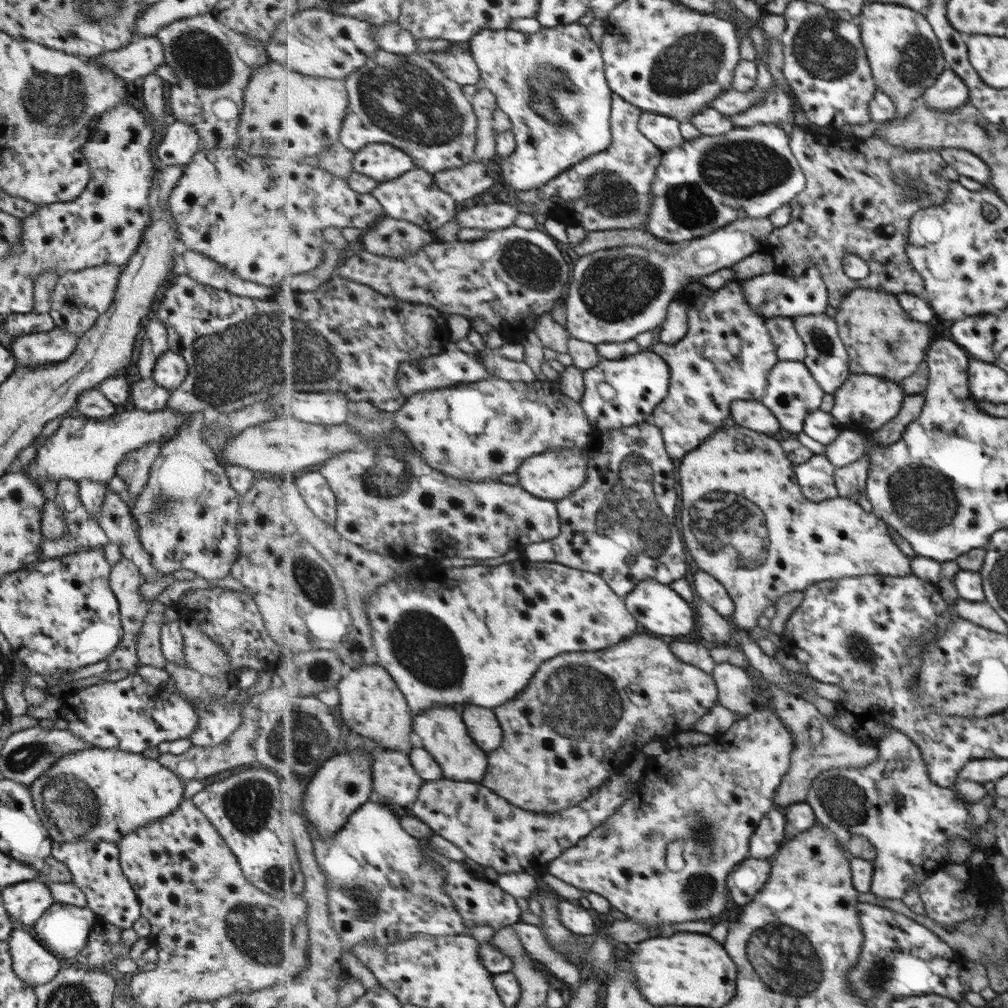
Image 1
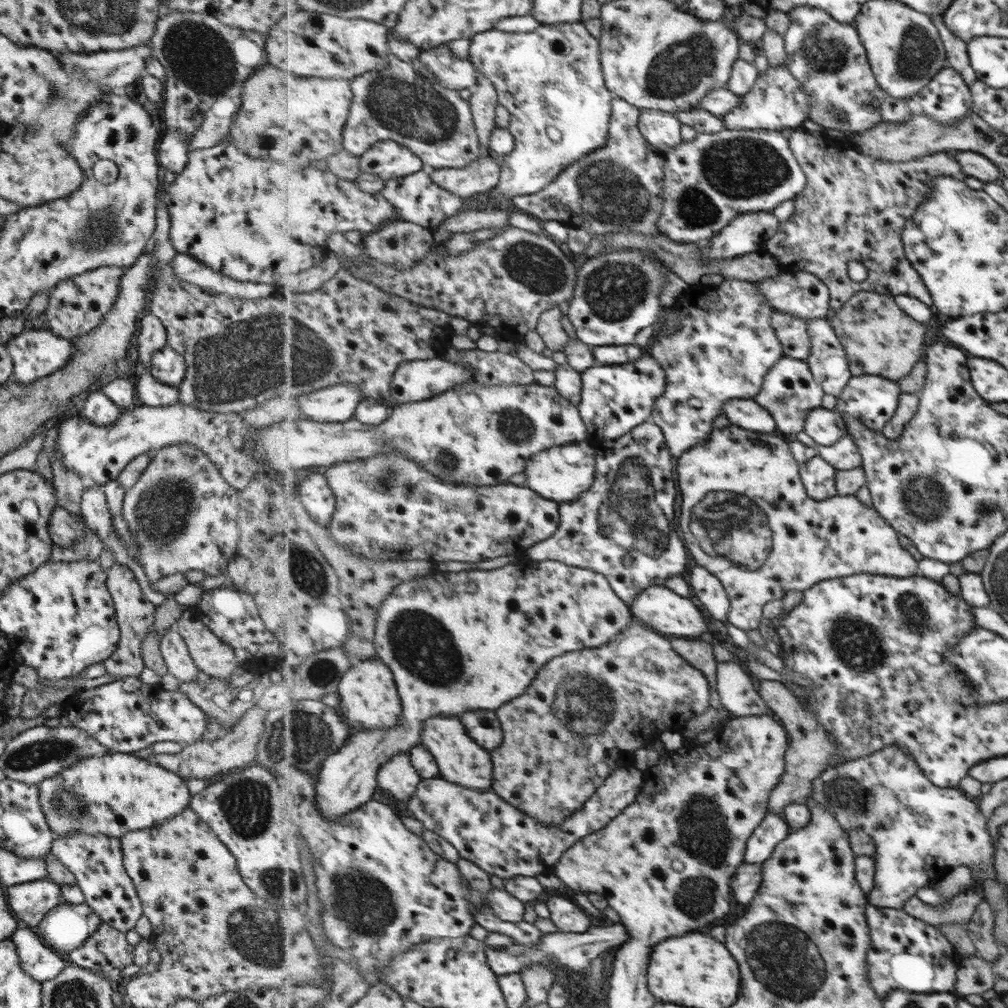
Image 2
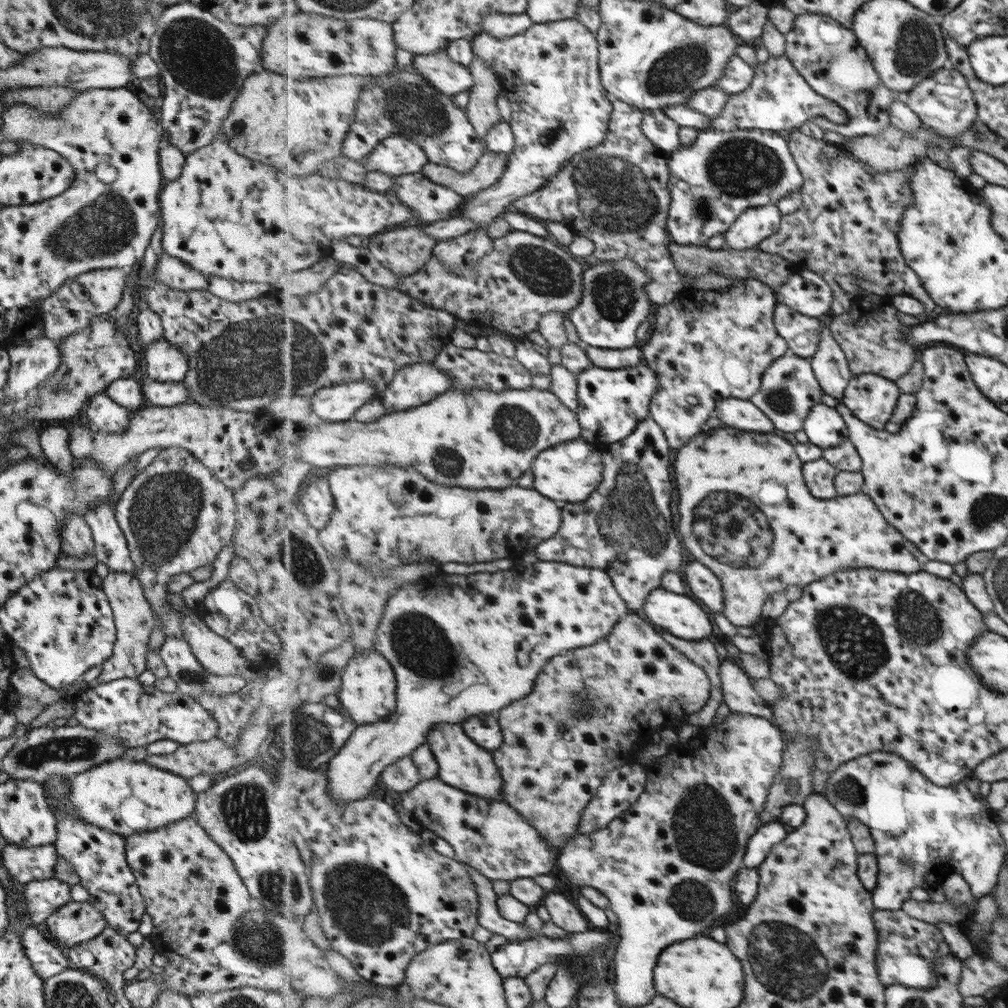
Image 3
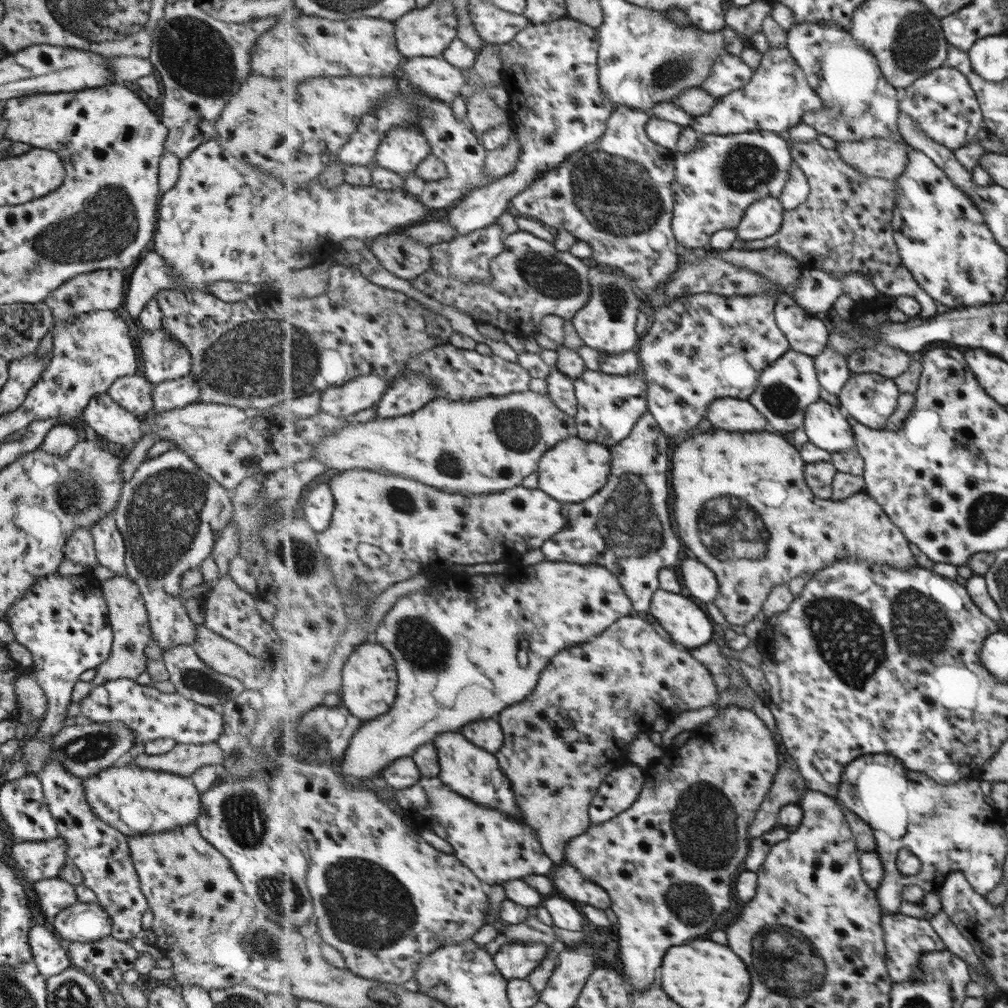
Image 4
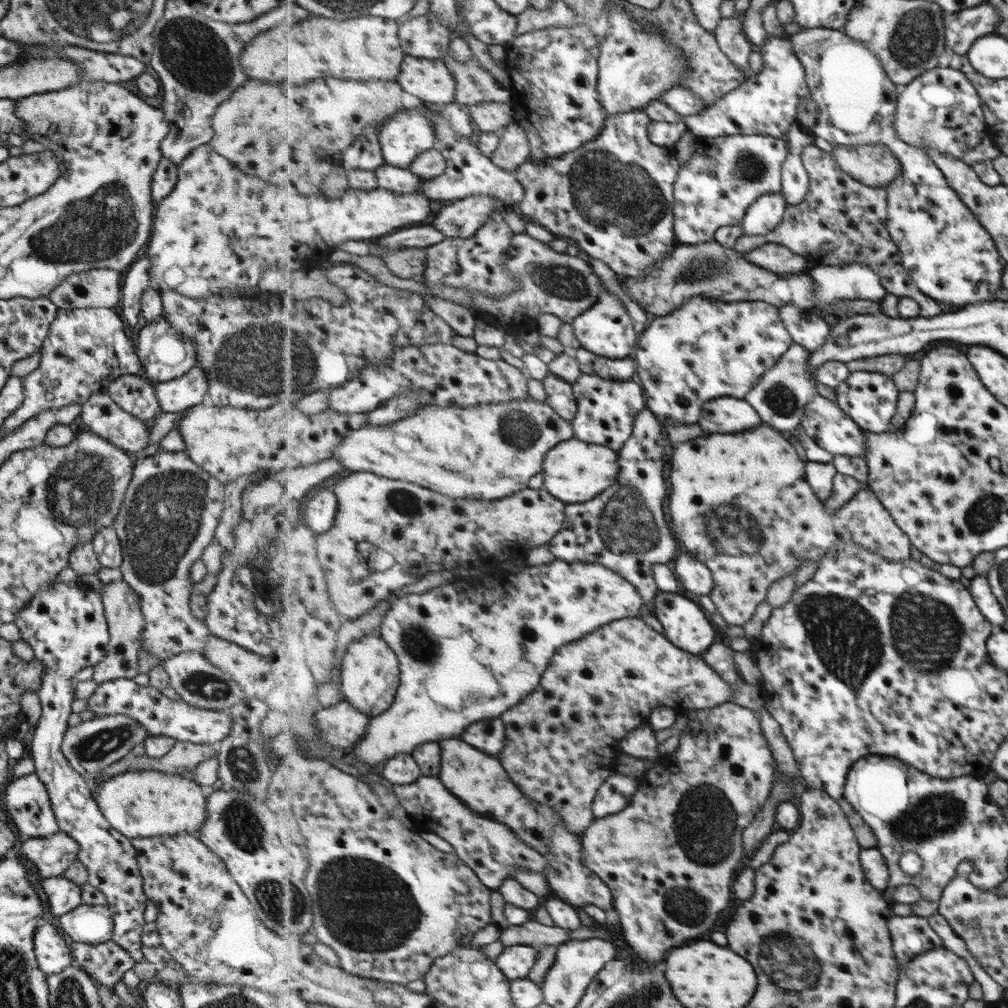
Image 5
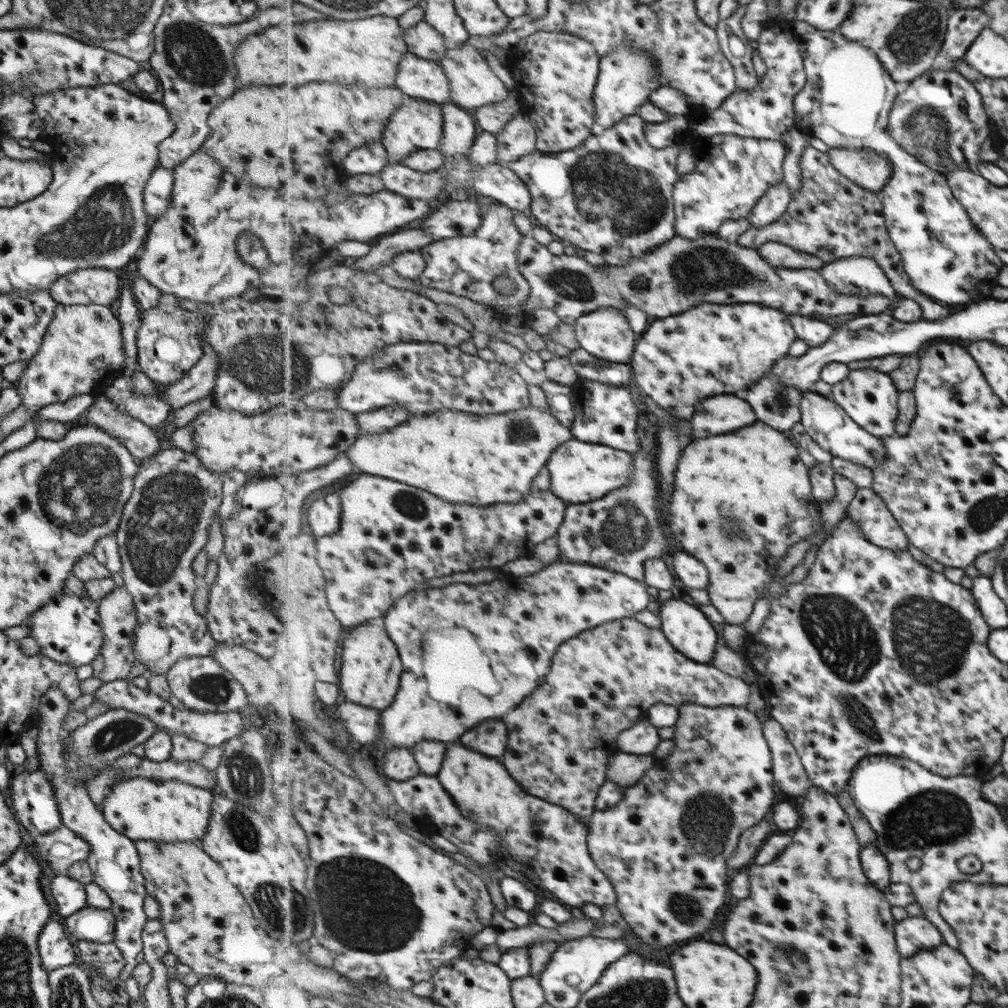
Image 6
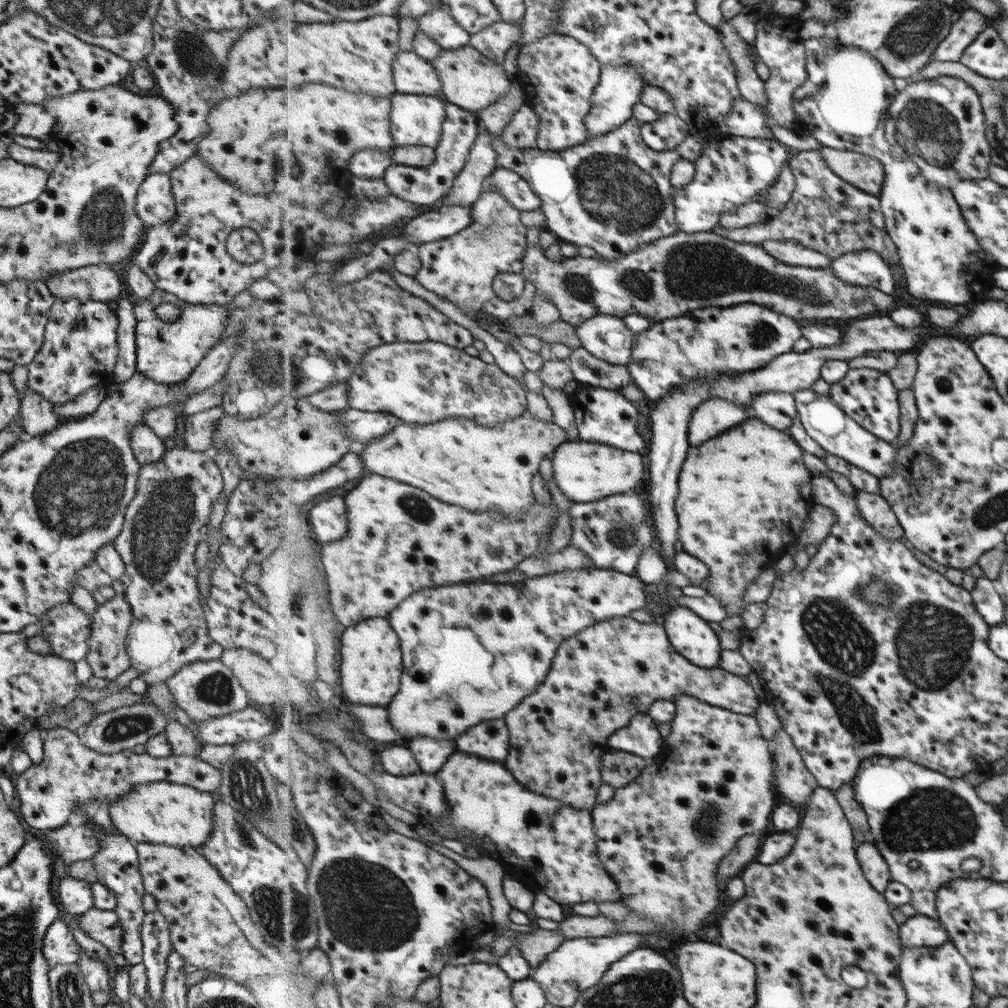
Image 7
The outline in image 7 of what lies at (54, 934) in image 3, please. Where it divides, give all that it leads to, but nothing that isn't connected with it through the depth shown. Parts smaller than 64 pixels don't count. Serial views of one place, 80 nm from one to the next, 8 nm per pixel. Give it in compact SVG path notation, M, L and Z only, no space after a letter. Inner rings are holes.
M91 907L78 915L80 929L89 935L91 940L99 942L109 949L109 957L118 967L128 962L121 954L121 937L123 934L119 918L112 910L100 910Z

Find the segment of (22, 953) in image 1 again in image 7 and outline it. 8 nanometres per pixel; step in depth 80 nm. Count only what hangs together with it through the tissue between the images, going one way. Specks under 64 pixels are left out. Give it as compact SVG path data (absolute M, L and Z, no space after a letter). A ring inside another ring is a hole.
M55 919L45 931L41 952L48 965L52 967L56 964L75 963L81 957L82 950L73 939L65 922Z

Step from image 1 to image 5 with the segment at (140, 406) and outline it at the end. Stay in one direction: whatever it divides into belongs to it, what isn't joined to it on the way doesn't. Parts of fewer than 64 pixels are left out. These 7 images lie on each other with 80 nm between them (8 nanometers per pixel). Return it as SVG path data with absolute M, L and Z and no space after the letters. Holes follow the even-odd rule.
M195 365L183 376L167 382L154 383L153 386L161 413L187 410L205 402L207 396L205 372Z

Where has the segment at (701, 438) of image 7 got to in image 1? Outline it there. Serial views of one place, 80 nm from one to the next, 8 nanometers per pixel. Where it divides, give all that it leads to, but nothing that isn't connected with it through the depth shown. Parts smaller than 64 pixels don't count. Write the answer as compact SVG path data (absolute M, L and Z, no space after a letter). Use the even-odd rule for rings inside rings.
M736 401L731 412L735 418L735 424L739 424L739 426L759 430L763 434L775 434L775 432L781 432L779 436L783 434L780 420L762 402Z

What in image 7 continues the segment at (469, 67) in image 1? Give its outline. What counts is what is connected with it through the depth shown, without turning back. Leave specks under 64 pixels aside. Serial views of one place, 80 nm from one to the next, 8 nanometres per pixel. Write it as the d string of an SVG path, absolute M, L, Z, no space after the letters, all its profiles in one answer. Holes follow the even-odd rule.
M401 51L394 62L396 90L403 94L444 95L442 79L433 62L414 51Z

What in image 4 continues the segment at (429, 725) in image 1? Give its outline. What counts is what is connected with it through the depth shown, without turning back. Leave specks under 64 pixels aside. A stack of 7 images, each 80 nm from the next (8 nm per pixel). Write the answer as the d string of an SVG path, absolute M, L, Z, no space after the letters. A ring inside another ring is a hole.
M446 732L440 734L433 742L437 747L440 760L440 775L442 781L450 786L451 790L458 791L465 798L483 804L483 807L495 808L497 811L506 811L513 819L525 824L523 811L519 808L510 778L503 772L498 758L491 751L476 745L463 734Z

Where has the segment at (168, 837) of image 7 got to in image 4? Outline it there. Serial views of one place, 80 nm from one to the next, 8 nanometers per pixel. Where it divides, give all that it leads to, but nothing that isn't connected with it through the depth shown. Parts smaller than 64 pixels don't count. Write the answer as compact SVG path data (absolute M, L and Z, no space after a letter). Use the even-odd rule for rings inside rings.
M123 765L100 770L82 779L87 806L95 818L126 838L151 835L194 823L199 815L200 794L190 777Z

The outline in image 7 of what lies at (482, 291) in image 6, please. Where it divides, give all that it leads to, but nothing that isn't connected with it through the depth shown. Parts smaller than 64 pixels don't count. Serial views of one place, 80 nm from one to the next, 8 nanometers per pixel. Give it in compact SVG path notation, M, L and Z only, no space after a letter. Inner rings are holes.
M487 187L482 191L479 200L472 206L472 225L463 229L460 233L454 234L440 241L420 245L417 249L422 258L422 268L414 276L420 285L427 290L434 292L447 302L457 305L464 312L486 312L494 316L498 322L509 320L512 316L523 316L531 313L534 306L534 298L537 295L537 286L533 281L526 280L523 294L511 301L501 300L493 290L493 280L501 272L522 273L524 259L528 247L528 228L522 221L522 212L501 192Z

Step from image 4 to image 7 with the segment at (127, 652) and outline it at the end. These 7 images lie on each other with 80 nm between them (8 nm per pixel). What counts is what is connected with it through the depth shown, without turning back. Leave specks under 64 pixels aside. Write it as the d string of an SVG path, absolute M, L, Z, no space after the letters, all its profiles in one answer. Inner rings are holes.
M114 593L113 598L95 608L95 612L91 615L88 649L84 658L90 666L93 677L114 680L130 667L126 653L126 630L130 622L131 608L124 599L124 593Z

